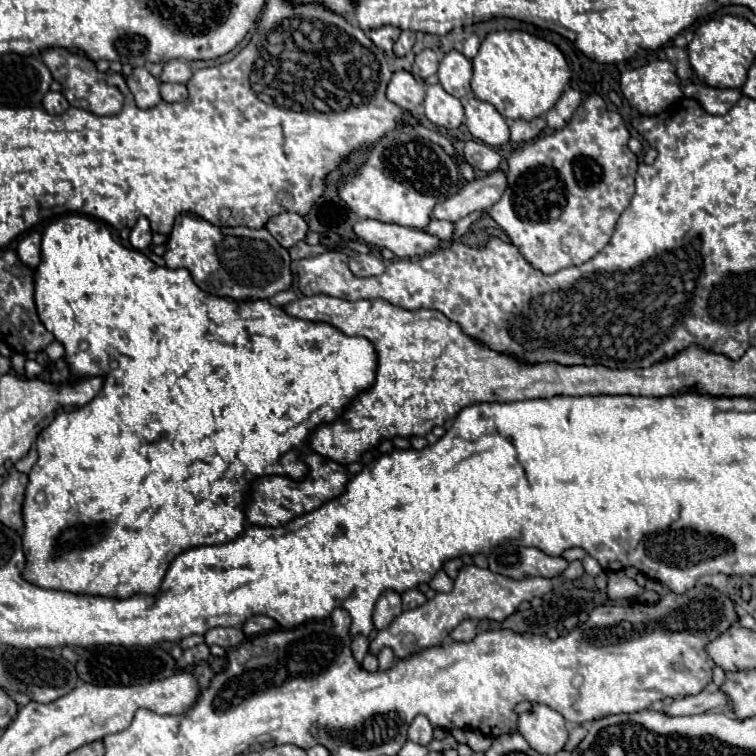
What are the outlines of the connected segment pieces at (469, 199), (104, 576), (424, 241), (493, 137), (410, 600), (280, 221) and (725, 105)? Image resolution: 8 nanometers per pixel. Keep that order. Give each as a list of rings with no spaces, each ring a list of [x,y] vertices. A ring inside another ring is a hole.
[[[501,170],[491,172],[485,178],[467,182],[455,196],[437,204],[431,212],[431,218],[457,222],[475,210],[487,210],[501,198],[505,186],[507,182]]]
[[[67,214],[67,216],[61,216],[57,220],[53,220],[45,232],[43,232],[43,240],[41,240],[41,262],[39,266],[35,268],[35,304],[37,304],[37,314],[43,322],[43,326],[55,336],[55,340],[59,340],[63,346],[65,346],[65,358],[69,362],[69,368],[71,368],[71,376],[75,378],[83,378],[83,376],[105,376],[105,386],[101,388],[101,392],[83,408],[79,410],[73,410],[73,412],[63,412],[63,414],[57,414],[55,420],[39,434],[37,438],[37,452],[39,452],[39,460],[37,464],[33,466],[31,474],[29,474],[29,484],[27,484],[27,490],[25,490],[25,502],[23,502],[23,522],[25,522],[25,532],[23,532],[23,552],[25,552],[25,568],[23,568],[23,578],[29,582],[29,584],[35,584],[35,586],[41,586],[41,588],[53,588],[53,590],[63,590],[63,592],[73,592],[73,594],[89,594],[89,596],[105,596],[105,598],[131,598],[133,594],[157,594],[157,590],[161,588],[161,582],[165,578],[165,572],[169,568],[169,564],[173,562],[173,558],[189,548],[195,548],[195,546],[207,546],[207,544],[223,544],[223,542],[229,542],[233,538],[237,538],[243,528],[245,528],[245,504],[247,504],[247,494],[249,494],[249,482],[257,476],[265,476],[265,474],[285,474],[285,476],[291,476],[295,480],[301,480],[307,472],[307,466],[299,460],[299,454],[303,454],[305,446],[307,446],[307,438],[309,434],[323,422],[333,422],[345,408],[347,404],[363,390],[367,390],[373,380],[375,380],[375,370],[377,370],[377,354],[371,346],[371,342],[367,338],[359,338],[359,336],[345,336],[343,332],[335,330],[333,326],[329,324],[317,324],[317,322],[307,322],[307,320],[299,320],[299,318],[293,318],[293,316],[287,316],[283,312],[283,308],[277,308],[277,306],[271,306],[267,300],[257,300],[257,302],[235,302],[235,300],[225,300],[225,298],[217,298],[217,296],[211,296],[207,292],[203,292],[191,278],[189,270],[185,268],[179,268],[179,270],[171,270],[171,268],[161,268],[157,266],[155,262],[151,262],[151,258],[147,258],[145,254],[141,254],[139,250],[127,250],[123,248],[119,242],[113,240],[109,228],[101,222],[95,222],[87,216],[81,216],[81,214]],[[317,344],[319,348],[313,350],[311,346]],[[71,528],[83,528],[79,530],[79,538],[77,538],[77,544],[69,544],[69,546],[63,546],[59,542],[61,534],[65,530],[71,530]]]
[[[357,220],[353,224],[353,232],[363,242],[377,246],[377,248],[389,248],[399,258],[409,256],[423,256],[427,252],[433,252],[439,248],[441,240],[435,236],[429,236],[427,232],[419,232],[415,228],[405,228],[399,224],[385,224],[379,220]]]
[[[471,98],[465,106],[465,126],[473,138],[493,148],[509,142],[509,126],[489,102]]]
[[[407,590],[405,594],[401,594],[401,598],[403,598],[403,610],[413,610],[427,600],[419,590]]]
[[[285,212],[279,216],[273,216],[265,228],[275,236],[275,240],[283,246],[283,248],[291,248],[293,244],[297,244],[299,240],[305,238],[307,234],[307,224],[299,214],[293,212]]]
[[[687,84],[683,88],[687,98],[697,100],[709,114],[727,114],[731,106],[741,98],[741,92],[735,88],[713,88],[707,84]]]

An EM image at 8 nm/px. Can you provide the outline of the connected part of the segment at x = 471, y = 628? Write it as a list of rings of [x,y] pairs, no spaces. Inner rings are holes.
[[[465,620],[465,622],[461,622],[455,630],[451,630],[449,636],[451,636],[455,642],[469,642],[469,640],[475,638],[475,634],[477,634],[477,624],[475,624],[473,620]]]

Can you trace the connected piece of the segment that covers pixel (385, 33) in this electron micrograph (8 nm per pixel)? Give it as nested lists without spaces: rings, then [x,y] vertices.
[[[381,26],[381,28],[373,28],[369,30],[369,38],[373,40],[373,44],[379,48],[379,50],[385,50],[387,54],[391,52],[395,40],[399,38],[401,30],[397,26]]]

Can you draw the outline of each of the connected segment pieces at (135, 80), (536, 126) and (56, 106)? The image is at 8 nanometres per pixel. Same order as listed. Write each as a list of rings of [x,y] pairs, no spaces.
[[[135,68],[127,76],[127,86],[139,108],[153,108],[163,100],[159,92],[159,80],[145,68]]]
[[[533,118],[533,120],[515,120],[511,124],[511,140],[513,142],[529,142],[537,138],[545,130],[547,122],[545,118]]]
[[[47,92],[43,98],[43,108],[49,114],[63,114],[65,110],[69,110],[69,102],[61,92]]]

